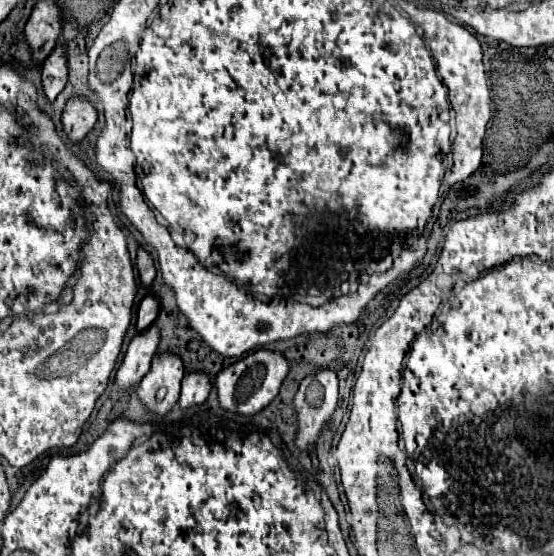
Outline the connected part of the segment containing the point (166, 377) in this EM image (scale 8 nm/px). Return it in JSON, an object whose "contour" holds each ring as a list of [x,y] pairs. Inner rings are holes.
{"contour":[[[156,353],[152,359],[152,369],[138,385],[140,401],[158,415],[168,413],[178,403],[180,383],[184,375],[184,363],[176,353]],[[158,389],[166,389],[166,397],[162,401],[156,399]]]}

